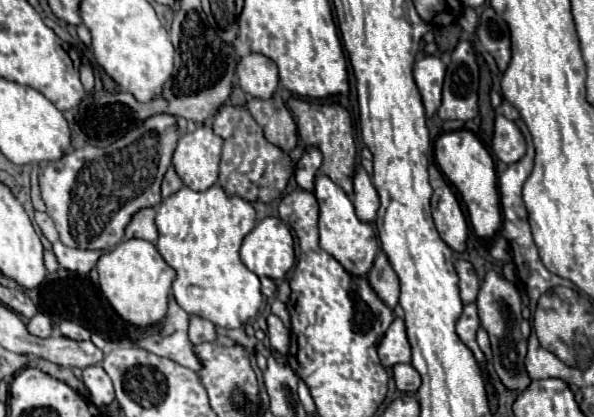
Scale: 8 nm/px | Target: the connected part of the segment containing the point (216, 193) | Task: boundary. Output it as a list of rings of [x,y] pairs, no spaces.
[[[213,185],[203,193],[181,187],[177,193],[161,201],[155,223],[159,229],[157,249],[165,263],[177,273],[173,281],[173,295],[183,311],[187,311],[189,315],[199,315],[223,329],[237,329],[257,315],[263,301],[261,283],[259,277],[251,273],[239,259],[241,241],[255,227],[255,209],[251,203],[239,197],[227,197],[219,185]]]

